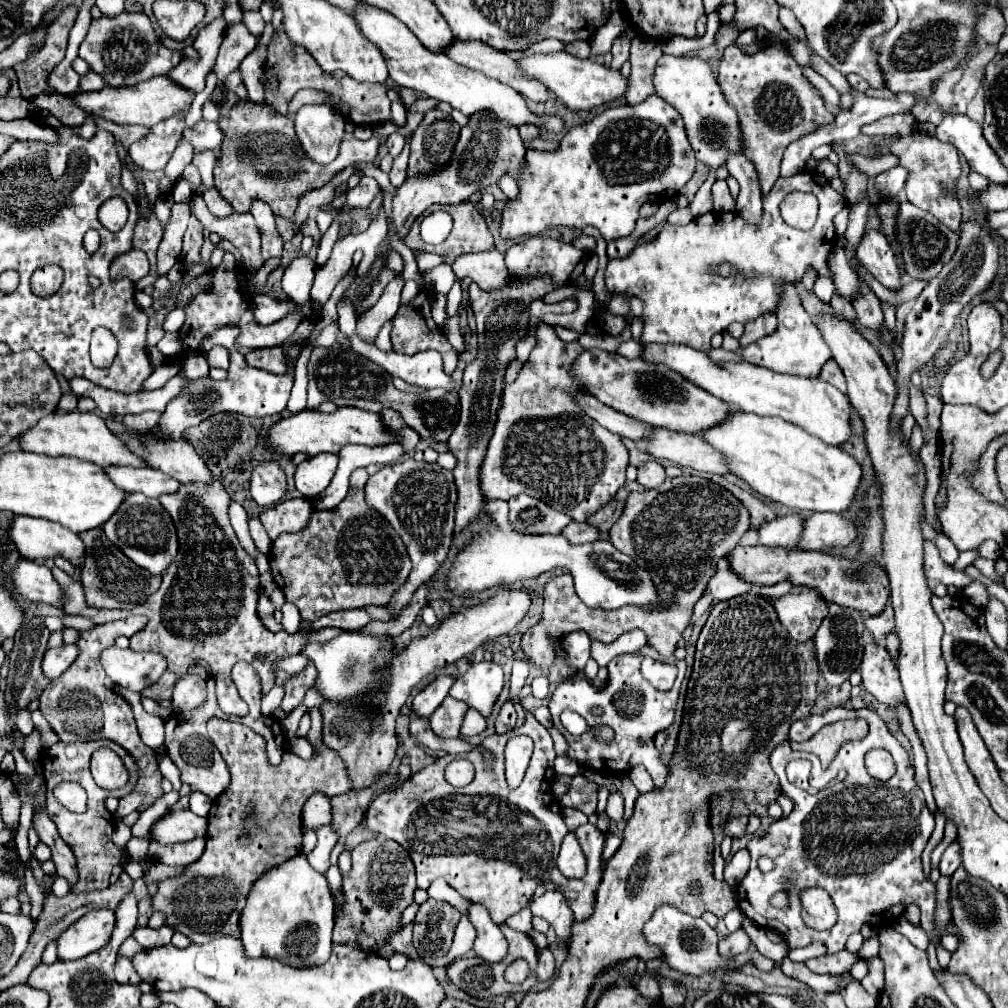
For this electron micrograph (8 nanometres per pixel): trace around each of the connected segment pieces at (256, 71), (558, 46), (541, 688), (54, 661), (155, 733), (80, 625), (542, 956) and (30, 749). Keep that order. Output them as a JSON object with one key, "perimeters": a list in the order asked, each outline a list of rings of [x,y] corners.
{"perimeters":[[[[266,23],[264,33],[260,37],[258,49],[252,51],[252,55],[248,55],[248,59],[244,59],[244,63],[240,63],[240,73],[244,75],[244,83],[246,83],[246,91],[248,91],[248,99],[254,103],[264,103],[264,91],[260,87],[260,79],[264,75],[264,59],[266,59],[266,45],[274,35],[274,27],[272,23]]],[[[545,39],[532,45],[530,49],[528,49],[528,55],[536,53],[554,53],[562,51],[562,49],[564,49],[564,43],[560,43],[560,41],[556,39]]],[[[544,675],[534,677],[532,681],[532,695],[538,699],[546,699],[548,697],[548,679]]],[[[60,645],[56,649],[48,649],[42,661],[42,673],[48,679],[56,679],[60,673],[64,673],[72,665],[76,655],[78,655],[76,645]]],[[[115,686],[114,691],[122,697],[126,697],[126,701],[132,705],[134,719],[136,719],[136,725],[138,725],[138,733],[140,733],[144,745],[150,747],[150,749],[160,747],[164,743],[164,721],[160,717],[144,711],[144,707],[140,705],[138,693],[132,693],[132,691],[120,686]]],[[[66,615],[66,617],[62,617],[62,623],[64,623],[64,629],[70,627],[76,631],[86,631],[86,629],[94,627],[86,617],[78,617],[78,615]]],[[[546,947],[546,949],[540,949],[538,951],[538,967],[536,967],[536,981],[542,983],[542,981],[548,981],[552,979],[556,973],[556,967],[554,967],[554,957],[552,957],[552,951]]],[[[36,731],[32,733],[32,735],[28,735],[26,737],[26,741],[24,741],[24,755],[26,755],[26,759],[34,765],[34,759],[38,757],[38,751],[40,751],[40,741],[38,741],[40,737],[36,735]]]]}

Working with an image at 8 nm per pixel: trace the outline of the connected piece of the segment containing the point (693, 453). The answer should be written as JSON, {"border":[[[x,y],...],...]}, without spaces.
{"border":[[[654,429],[652,439],[644,445],[646,445],[646,451],[656,459],[666,459],[694,471],[716,473],[724,479],[732,475],[728,461],[716,449],[712,449],[710,443],[704,443],[704,439],[698,439],[698,435],[674,433],[668,429]]]}

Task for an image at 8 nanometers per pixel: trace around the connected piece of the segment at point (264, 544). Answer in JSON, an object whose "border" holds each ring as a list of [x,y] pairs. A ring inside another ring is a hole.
{"border":[[[255,518],[249,519],[248,526],[250,535],[257,549],[262,553],[269,553],[271,551],[270,544],[272,546],[272,542],[269,539],[260,520]]]}

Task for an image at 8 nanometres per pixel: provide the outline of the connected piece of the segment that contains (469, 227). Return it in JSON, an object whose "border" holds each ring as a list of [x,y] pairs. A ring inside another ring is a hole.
{"border":[[[458,203],[458,205],[442,205],[442,211],[450,211],[454,219],[452,233],[440,245],[428,245],[420,237],[420,221],[430,213],[436,211],[438,205],[428,209],[420,219],[414,221],[410,233],[406,235],[406,243],[416,243],[416,249],[426,249],[446,257],[446,263],[452,263],[462,253],[480,253],[494,247],[494,237],[490,235],[484,217],[478,213],[478,207],[472,203]]]}

